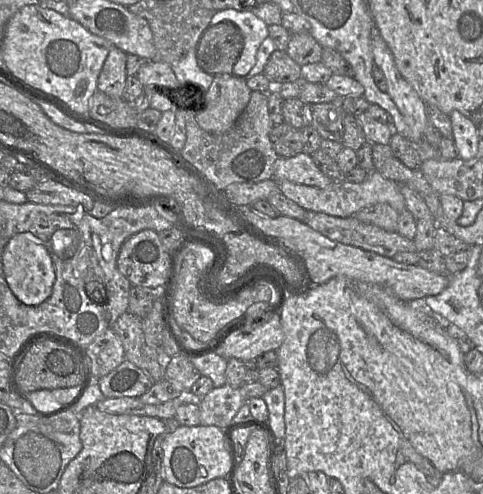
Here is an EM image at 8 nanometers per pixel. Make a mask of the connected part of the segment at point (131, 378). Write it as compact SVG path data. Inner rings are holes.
M128 360L96 382L105 398L140 397L154 383L145 371Z

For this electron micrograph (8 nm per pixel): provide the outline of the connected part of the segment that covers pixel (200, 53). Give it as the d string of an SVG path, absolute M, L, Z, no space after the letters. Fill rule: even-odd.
M230 20L210 25L196 47L198 66L211 75L233 74L233 68L244 47L243 34Z

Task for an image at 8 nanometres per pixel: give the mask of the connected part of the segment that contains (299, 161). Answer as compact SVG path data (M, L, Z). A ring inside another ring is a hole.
M299 153L290 158L279 157L274 163L273 179L288 180L319 189L325 189L333 183L333 180L318 168L312 156L306 153Z

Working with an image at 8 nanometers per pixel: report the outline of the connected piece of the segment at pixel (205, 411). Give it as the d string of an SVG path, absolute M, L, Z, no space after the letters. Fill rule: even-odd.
M225 384L214 387L199 400L200 425L213 425L224 428L246 403L239 387Z

